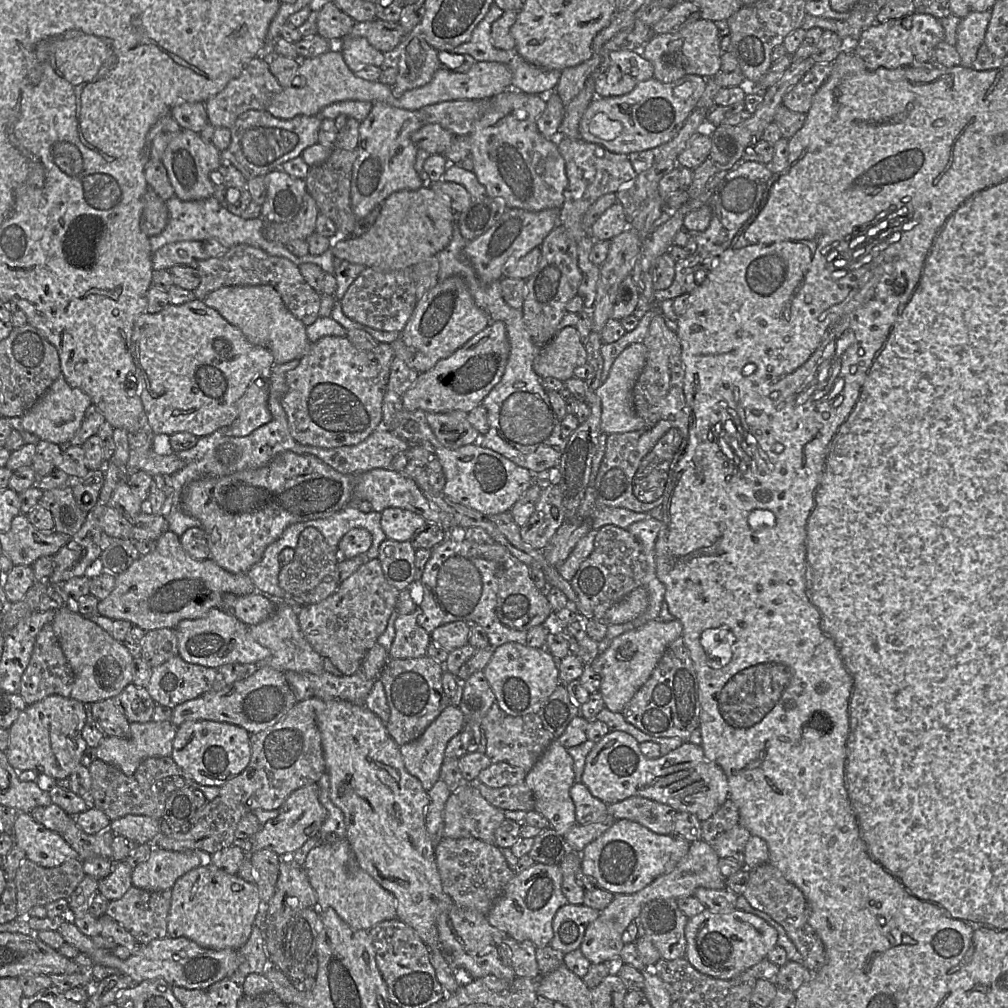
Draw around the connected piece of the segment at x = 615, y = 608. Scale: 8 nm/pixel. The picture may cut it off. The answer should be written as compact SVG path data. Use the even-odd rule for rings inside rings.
M638 587L608 609L602 621L609 625L631 621L646 610L648 602L647 590L644 587Z

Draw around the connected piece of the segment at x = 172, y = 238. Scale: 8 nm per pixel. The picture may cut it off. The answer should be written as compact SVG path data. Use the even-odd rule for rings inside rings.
M173 195L166 201L169 219L164 230L155 236L149 237L151 251L155 253L166 244L179 241L208 241L215 239L222 245L233 247L238 244L247 244L260 248L272 256L284 257L297 266L303 263L313 263L318 265L324 272L334 274L333 266L334 254L331 248L323 254L313 256L311 254L298 257L292 254L284 245L278 242L267 241L262 235L262 229L266 222L262 217L256 219L243 219L241 216L232 214L226 207L222 206L215 197L209 197L203 200L182 201Z

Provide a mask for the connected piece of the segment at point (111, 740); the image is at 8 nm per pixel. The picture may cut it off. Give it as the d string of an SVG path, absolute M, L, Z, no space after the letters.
M151 720L146 723L130 723L131 738L105 736L96 748L97 759L117 766L126 776L132 776L143 760L151 757L171 756L177 727L171 721Z

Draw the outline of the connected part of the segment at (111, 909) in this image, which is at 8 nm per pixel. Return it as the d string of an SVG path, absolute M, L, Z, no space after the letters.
M131 886L120 899L109 902L105 914L116 920L137 941L146 945L152 940L167 936L167 919L170 911L172 890L148 891Z

